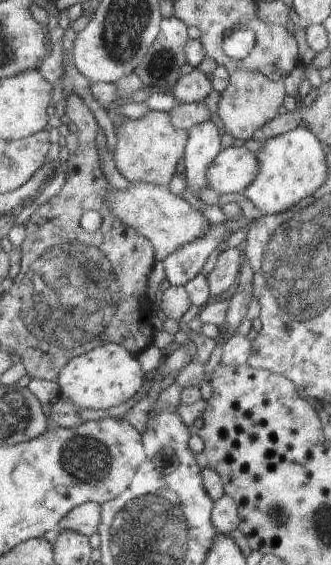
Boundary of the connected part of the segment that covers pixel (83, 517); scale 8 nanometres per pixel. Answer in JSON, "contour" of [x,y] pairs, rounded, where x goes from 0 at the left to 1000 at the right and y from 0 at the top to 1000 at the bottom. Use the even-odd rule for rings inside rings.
{"contour":[[[263,888],[236,894],[233,899],[215,901],[190,919],[175,922],[169,936],[181,942],[208,938],[254,949],[272,949],[296,940],[305,904],[308,892]]]}

